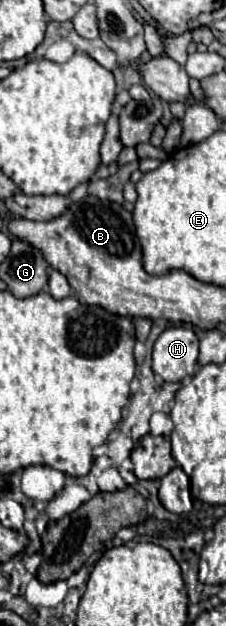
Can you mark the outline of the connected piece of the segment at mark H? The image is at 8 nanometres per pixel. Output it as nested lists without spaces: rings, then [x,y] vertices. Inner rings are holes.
[[[168,327],[154,343],[152,371],[164,381],[178,383],[194,373],[198,337],[190,327]]]

